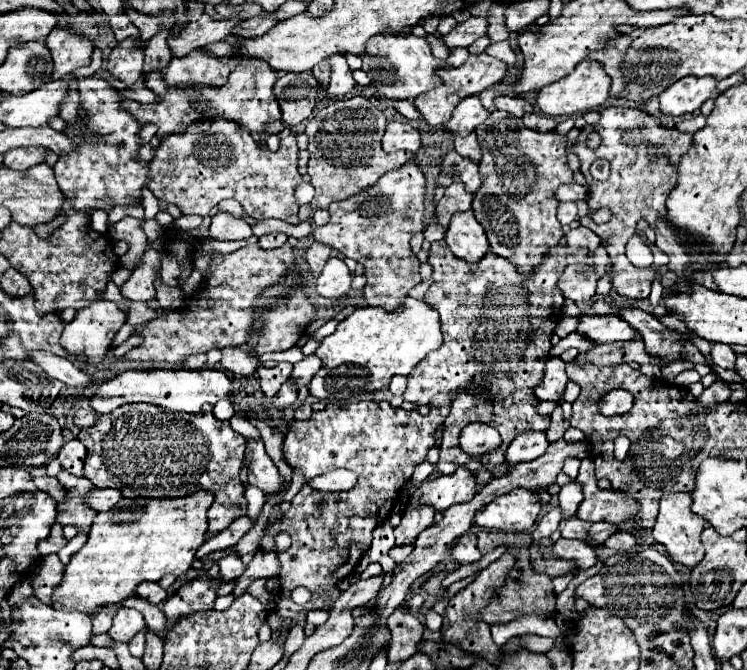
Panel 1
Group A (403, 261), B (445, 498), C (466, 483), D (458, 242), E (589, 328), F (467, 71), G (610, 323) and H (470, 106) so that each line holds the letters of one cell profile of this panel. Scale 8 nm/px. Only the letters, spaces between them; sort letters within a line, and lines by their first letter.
A
B C
D
E G
F
H

